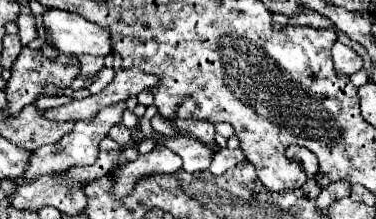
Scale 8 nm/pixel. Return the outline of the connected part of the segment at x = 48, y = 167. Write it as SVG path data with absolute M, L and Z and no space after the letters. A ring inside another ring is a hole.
M125 101L115 103L111 107L105 107L103 111L99 111L99 115L95 115L95 119L91 119L91 123L75 123L73 131L69 131L61 141L53 143L53 145L43 145L35 151L35 155L29 161L29 169L25 173L25 181L47 175L47 173L57 173L57 171L67 171L67 167L77 167L77 165L93 165L97 161L99 155L99 143L101 139L107 137L107 131L121 123L121 113L127 109Z

